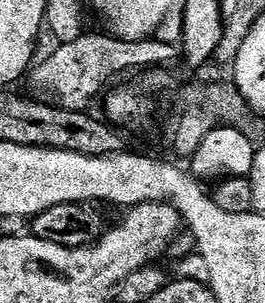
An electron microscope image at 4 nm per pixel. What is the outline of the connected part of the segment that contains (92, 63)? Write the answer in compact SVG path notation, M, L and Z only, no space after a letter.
M101 32L84 33L71 43L58 44L55 51L45 60L42 59L32 68L34 83L43 91L52 95L50 97L60 109L77 110L86 112L92 107L93 101L104 92L103 87L110 81L115 73L123 73L129 69L155 69L165 67L167 63L176 61L180 58L181 49L178 44L167 44L158 37L147 38L139 41L125 41L118 37L112 37L111 34Z

